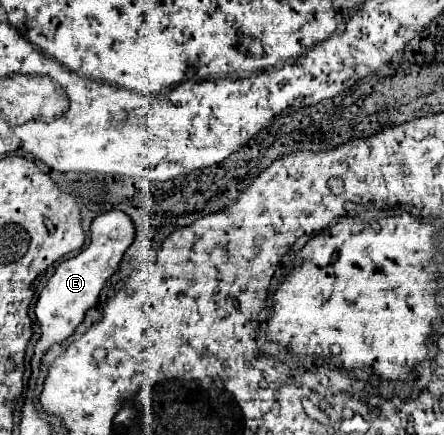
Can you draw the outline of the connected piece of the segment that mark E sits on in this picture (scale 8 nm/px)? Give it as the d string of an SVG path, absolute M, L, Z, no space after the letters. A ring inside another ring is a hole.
M107 211L93 219L91 243L87 245L87 249L83 249L79 255L63 261L57 267L55 275L41 291L41 297L35 305L35 313L41 321L41 339L35 347L35 355L31 361L31 365L37 365L33 371L39 369L41 357L49 351L49 347L59 341L65 341L75 331L75 327L83 321L85 311L97 303L105 281L119 269L121 257L131 243L133 243L133 223L123 211Z

